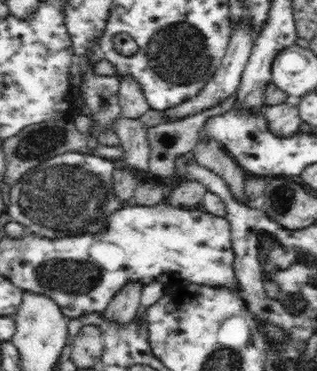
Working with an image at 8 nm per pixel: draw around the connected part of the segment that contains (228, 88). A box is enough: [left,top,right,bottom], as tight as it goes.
[161,22,255,122]

